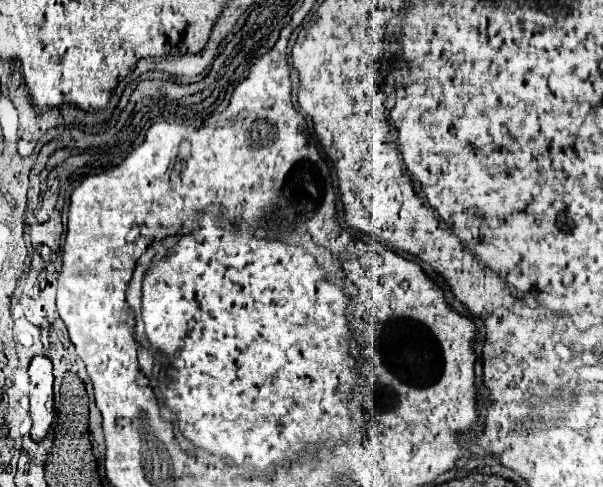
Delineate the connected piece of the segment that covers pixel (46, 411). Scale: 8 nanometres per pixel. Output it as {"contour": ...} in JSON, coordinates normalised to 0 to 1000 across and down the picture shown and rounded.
{"contour":[[[60,731],[46,756],[50,768],[50,854],[53,903],[70,908],[90,867],[90,813],[86,813],[86,743],[76,731]]]}

